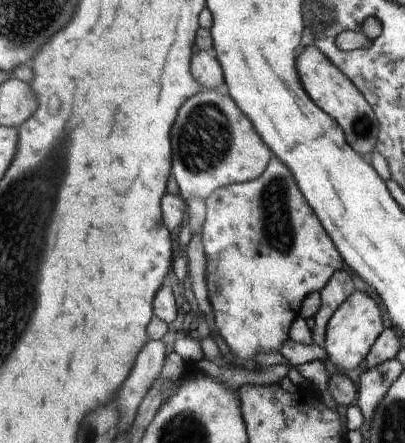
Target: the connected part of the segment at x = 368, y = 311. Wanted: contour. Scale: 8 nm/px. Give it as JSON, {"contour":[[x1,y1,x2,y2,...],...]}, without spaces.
{"contour":[[355,289,330,317,325,330,325,351,334,366,356,368,384,330,380,307,365,292]]}

